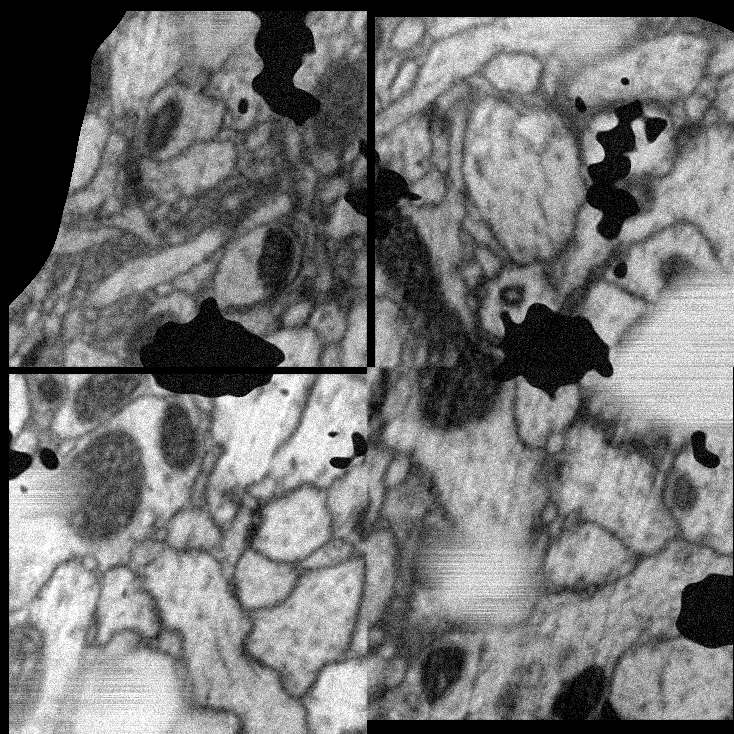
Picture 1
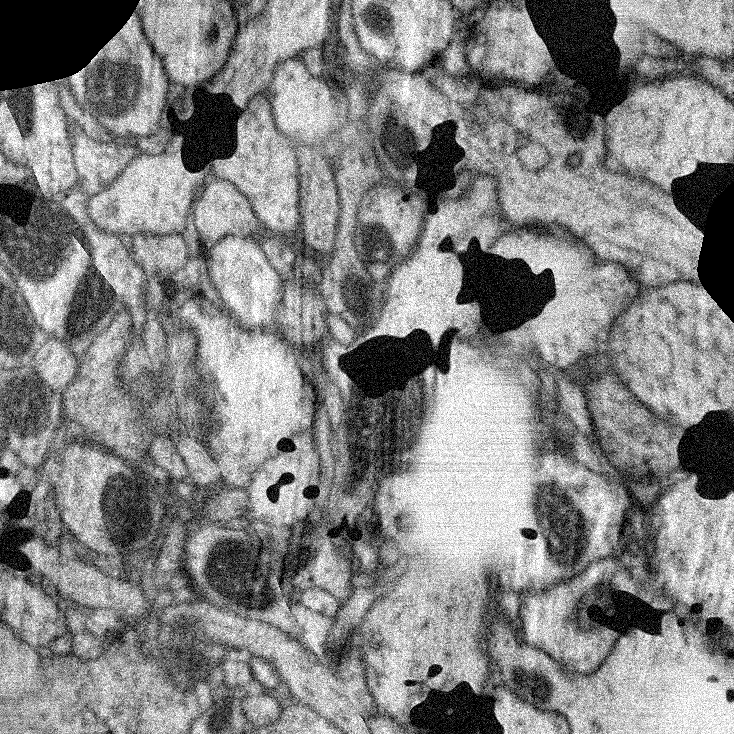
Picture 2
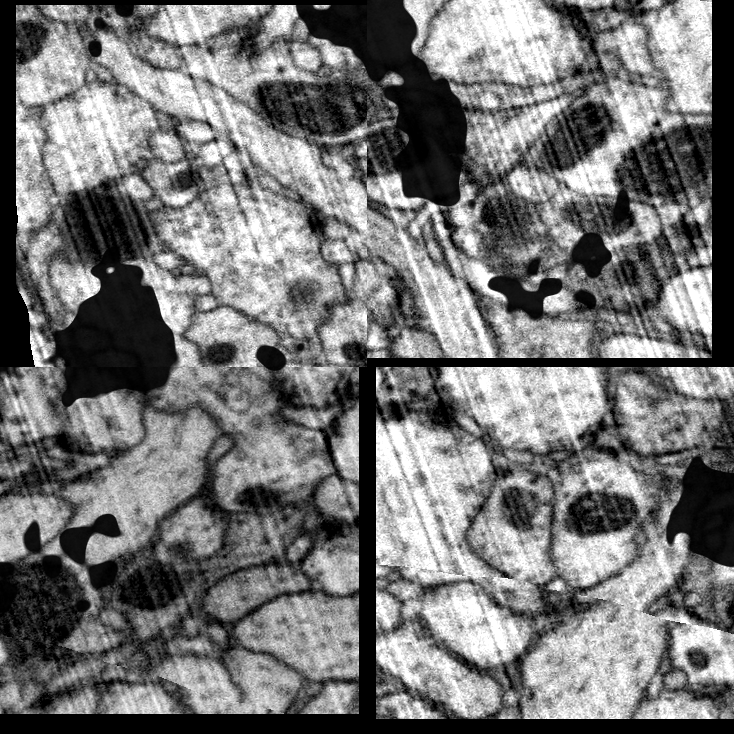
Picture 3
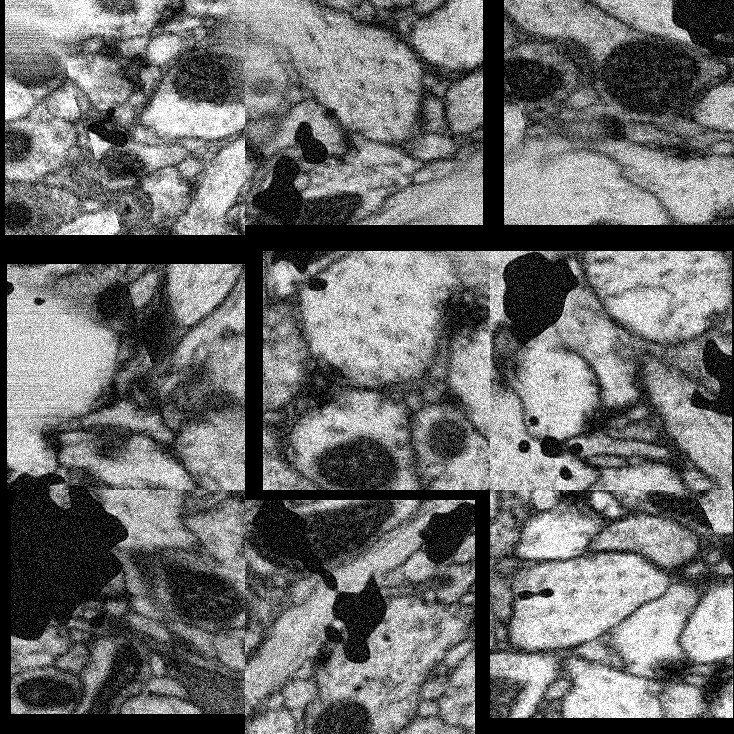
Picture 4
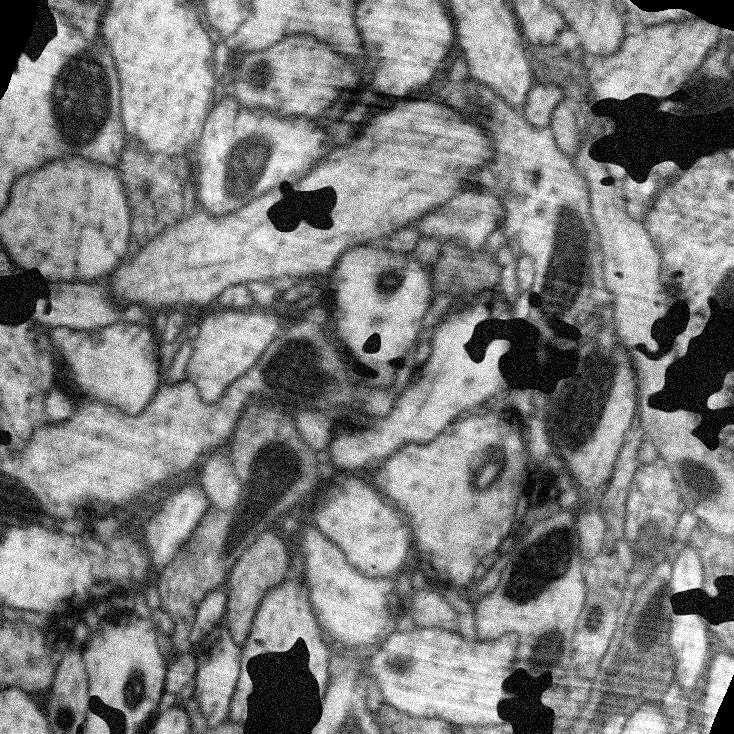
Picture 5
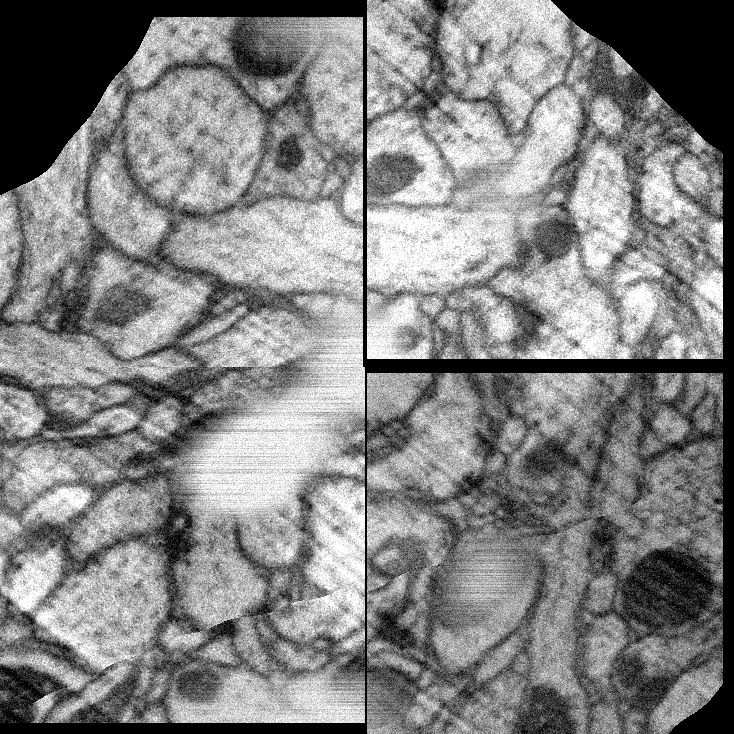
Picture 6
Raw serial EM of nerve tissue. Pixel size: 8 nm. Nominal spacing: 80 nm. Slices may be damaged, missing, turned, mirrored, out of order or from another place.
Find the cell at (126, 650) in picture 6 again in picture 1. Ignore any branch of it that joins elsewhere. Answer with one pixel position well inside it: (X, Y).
(302, 632)

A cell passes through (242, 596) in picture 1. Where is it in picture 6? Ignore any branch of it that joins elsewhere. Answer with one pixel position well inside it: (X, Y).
(219, 587)

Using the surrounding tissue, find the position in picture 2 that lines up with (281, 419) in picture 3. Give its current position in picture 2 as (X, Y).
(467, 104)

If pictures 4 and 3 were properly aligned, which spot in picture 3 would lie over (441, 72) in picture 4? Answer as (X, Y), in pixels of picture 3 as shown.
(507, 664)

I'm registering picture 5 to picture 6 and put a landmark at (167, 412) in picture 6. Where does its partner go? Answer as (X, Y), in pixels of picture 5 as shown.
(225, 473)

